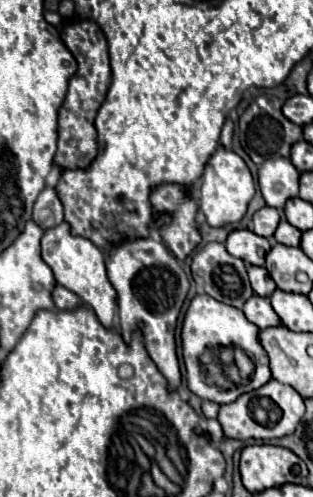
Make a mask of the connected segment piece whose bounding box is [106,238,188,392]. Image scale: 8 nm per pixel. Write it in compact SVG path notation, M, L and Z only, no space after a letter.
M140 238L128 240L118 244L108 254L108 278L118 292L118 316L120 316L120 334L126 344L130 344L132 334L138 330L142 322L142 342L148 356L154 360L158 370L168 382L168 390L176 392L180 386L180 366L176 358L176 320L180 308L188 294L188 278L182 270L180 260L160 242L154 238Z

